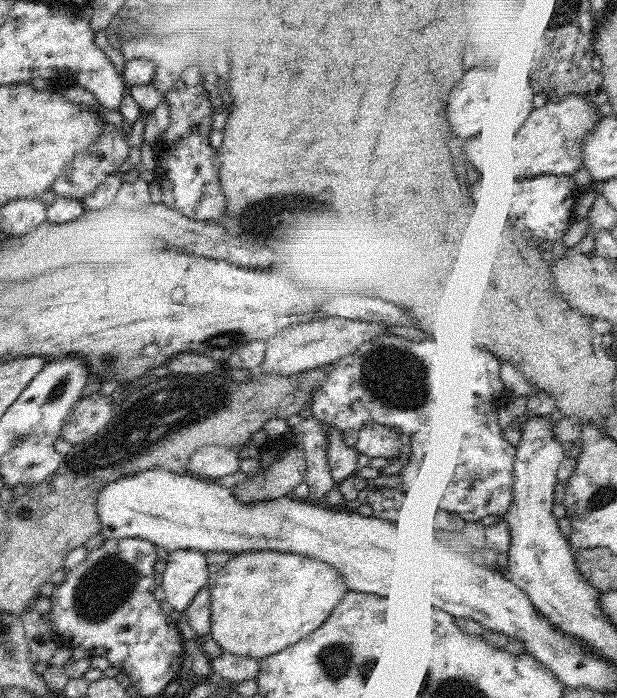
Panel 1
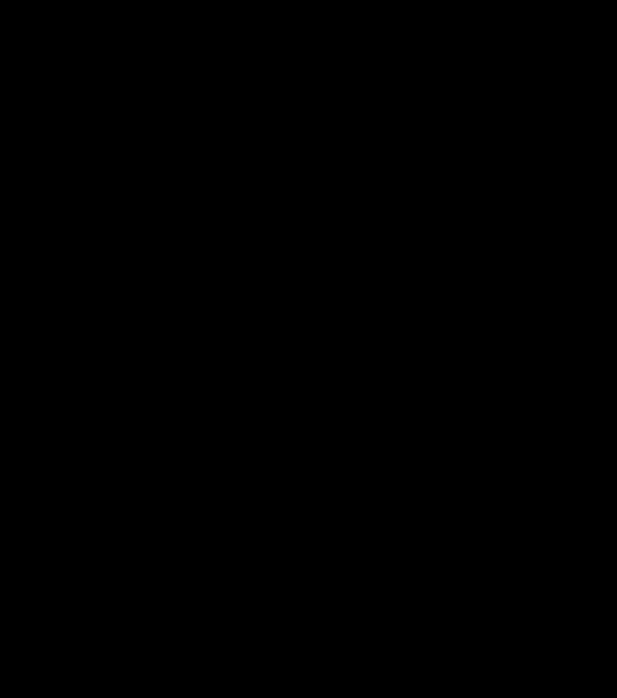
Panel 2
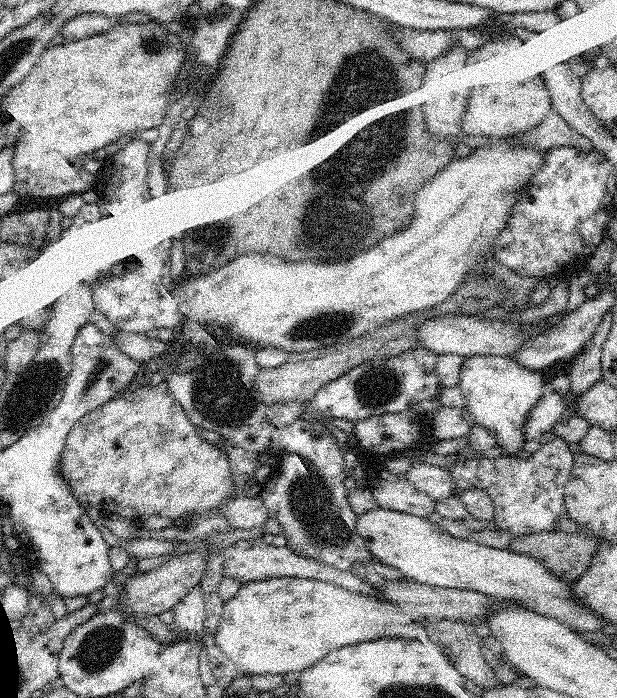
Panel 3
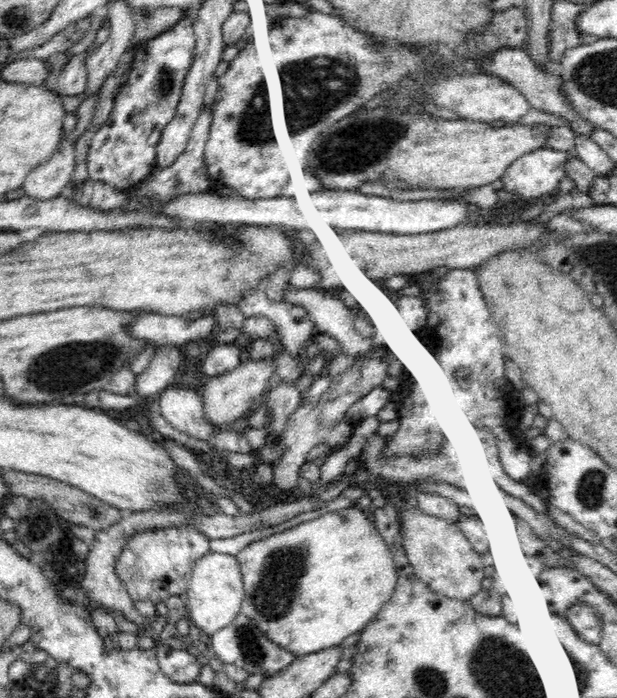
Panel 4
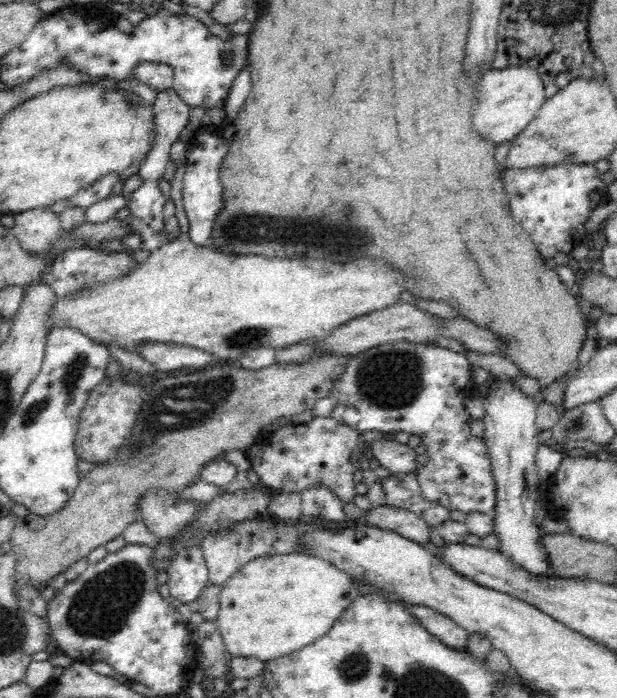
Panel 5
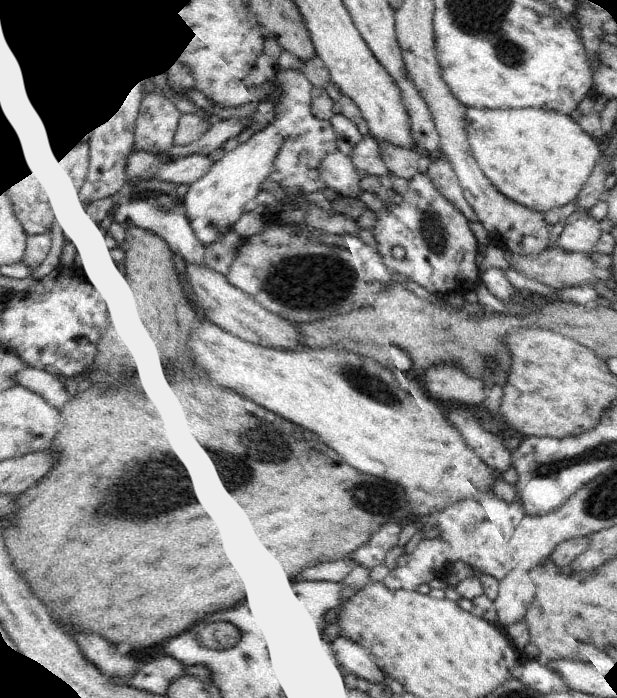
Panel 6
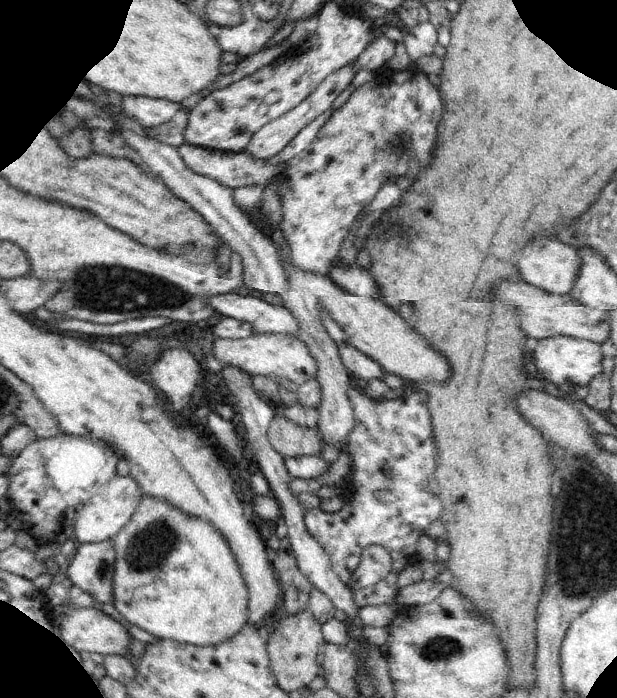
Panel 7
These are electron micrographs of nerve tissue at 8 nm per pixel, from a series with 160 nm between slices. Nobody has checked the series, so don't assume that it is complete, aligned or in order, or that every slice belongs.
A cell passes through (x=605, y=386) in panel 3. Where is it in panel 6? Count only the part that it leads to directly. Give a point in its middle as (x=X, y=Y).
(x=155, y=129)

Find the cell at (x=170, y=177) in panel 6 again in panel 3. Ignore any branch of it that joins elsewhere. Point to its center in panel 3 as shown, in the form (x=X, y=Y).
(x=547, y=413)

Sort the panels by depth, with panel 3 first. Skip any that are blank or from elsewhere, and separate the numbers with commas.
3, 6, 5, 1, 7, 4

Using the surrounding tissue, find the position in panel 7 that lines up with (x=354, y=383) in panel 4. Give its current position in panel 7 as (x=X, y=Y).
(x=320, y=435)

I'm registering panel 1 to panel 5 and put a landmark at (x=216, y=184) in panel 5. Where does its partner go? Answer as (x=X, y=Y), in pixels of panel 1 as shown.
(x=192, y=181)

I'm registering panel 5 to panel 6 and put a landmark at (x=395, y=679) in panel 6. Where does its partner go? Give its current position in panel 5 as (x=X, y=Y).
(x=98, y=80)

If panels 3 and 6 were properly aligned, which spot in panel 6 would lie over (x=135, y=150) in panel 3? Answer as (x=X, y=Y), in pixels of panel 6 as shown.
(x=413, y=572)

